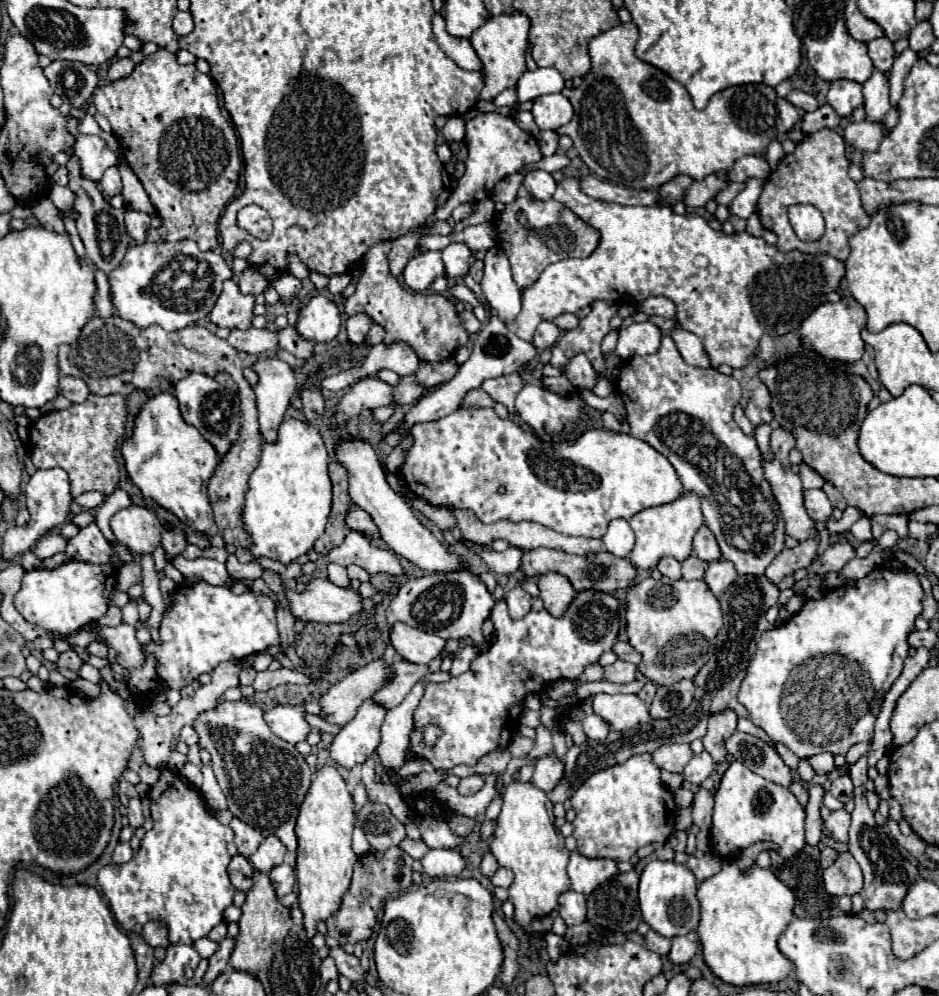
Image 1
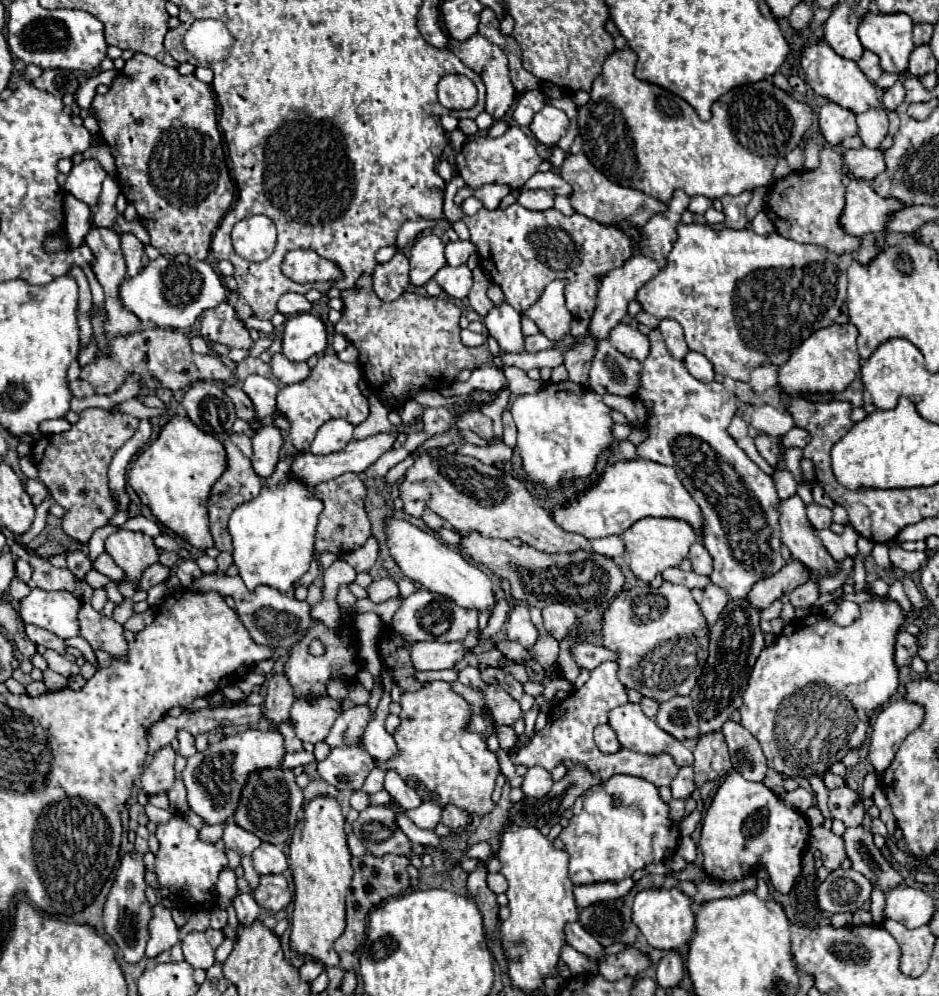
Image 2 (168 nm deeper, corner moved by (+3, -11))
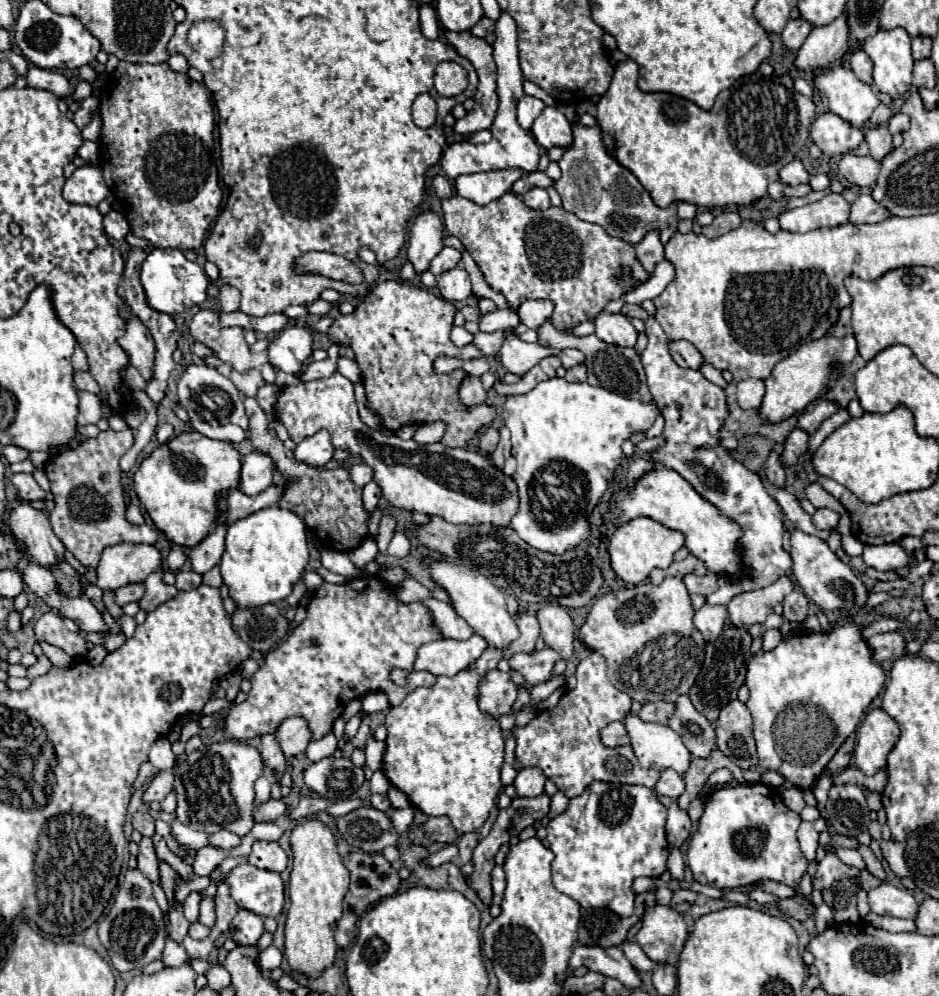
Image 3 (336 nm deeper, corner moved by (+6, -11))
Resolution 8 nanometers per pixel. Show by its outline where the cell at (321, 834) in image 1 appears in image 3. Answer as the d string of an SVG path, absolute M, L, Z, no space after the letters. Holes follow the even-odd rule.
M307 819L291 831L293 869L289 879L289 913L284 926L284 956L293 971L317 979L333 965L337 945L333 941L335 923L341 919L341 903L349 889L349 871L337 855L333 833L317 819Z

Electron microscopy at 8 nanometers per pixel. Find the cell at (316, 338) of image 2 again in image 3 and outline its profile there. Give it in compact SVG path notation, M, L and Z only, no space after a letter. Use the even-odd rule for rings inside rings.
M301 325L285 327L277 339L273 339L267 347L269 363L285 373L293 375L293 357L303 363L307 357L311 357L313 351L313 335L309 329Z

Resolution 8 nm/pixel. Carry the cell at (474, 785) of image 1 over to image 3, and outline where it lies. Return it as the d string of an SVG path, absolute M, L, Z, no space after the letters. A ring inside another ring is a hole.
M429 817L425 823L423 823L423 831L429 839L433 841L439 841L439 843L455 843L457 841L457 833L451 825L451 821L447 817Z

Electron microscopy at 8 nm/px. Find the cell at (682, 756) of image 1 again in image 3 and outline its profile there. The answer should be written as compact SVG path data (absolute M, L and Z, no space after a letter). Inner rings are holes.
M591 653L577 665L577 687L563 693L551 709L541 709L525 727L513 727L511 735L517 743L515 769L539 767L565 797L581 795L593 781L645 785L653 787L659 771L643 769L631 747L609 749L601 743L601 729L613 721L623 721L631 709L631 697L621 693L607 681L607 663L599 653Z

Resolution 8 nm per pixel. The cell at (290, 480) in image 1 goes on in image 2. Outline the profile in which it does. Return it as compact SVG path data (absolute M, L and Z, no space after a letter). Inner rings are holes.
M290 453L282 457L274 473L262 479L258 497L240 503L230 515L228 531L234 541L234 565L250 591L256 585L268 585L286 593L308 571L314 557L314 539L322 501L314 497L314 487L306 485L300 477L294 477L292 465L298 455L300 453Z

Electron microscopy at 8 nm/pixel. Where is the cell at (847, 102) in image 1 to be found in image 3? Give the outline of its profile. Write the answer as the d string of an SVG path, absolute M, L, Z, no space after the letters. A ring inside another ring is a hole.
M835 113L819 115L809 131L813 143L823 151L827 157L839 157L859 147L863 141L863 133L857 127L851 127Z

